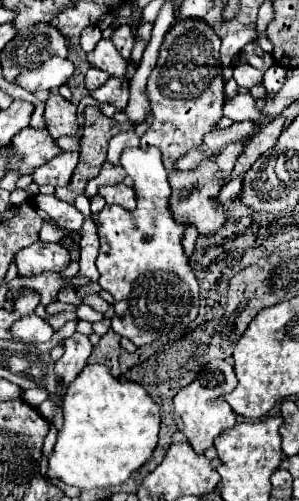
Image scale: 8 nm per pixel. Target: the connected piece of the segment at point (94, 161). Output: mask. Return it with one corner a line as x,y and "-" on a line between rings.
86,106
84,108
84,132
80,136
80,160
74,170
74,176
68,186
56,188
56,198
74,204
76,196
84,192
86,184
98,176
102,164
106,162
106,150
108,150
108,140
124,132
128,124
118,124
112,118
106,118
96,106

